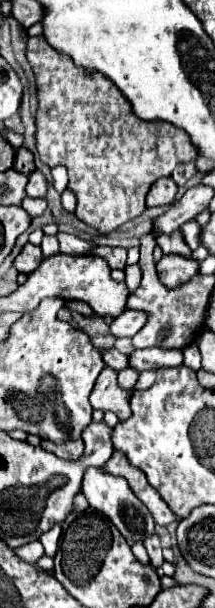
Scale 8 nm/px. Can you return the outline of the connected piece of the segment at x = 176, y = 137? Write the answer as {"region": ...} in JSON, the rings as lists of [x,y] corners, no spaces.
{"region":[[[43,36],[27,40],[27,60],[37,80],[37,150],[47,166],[63,164],[69,170],[69,188],[77,196],[75,216],[101,234],[117,230],[127,220],[139,216],[145,206],[145,196],[151,184],[161,176],[171,176],[177,164],[189,162],[197,156],[197,148],[189,142],[185,130],[177,130],[167,122],[145,122],[133,114],[129,100],[119,88],[99,72],[85,72],[77,68],[71,58],[57,52]]]}

